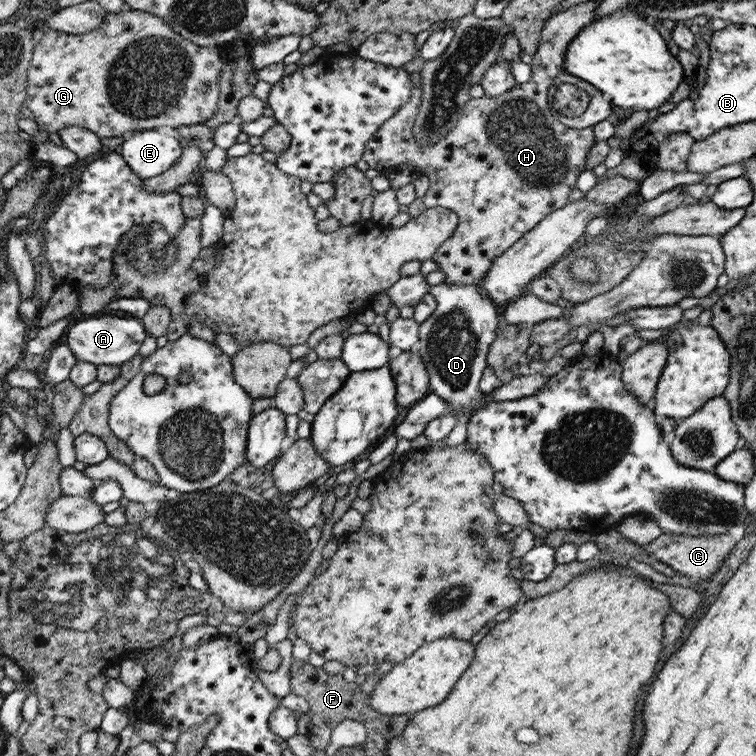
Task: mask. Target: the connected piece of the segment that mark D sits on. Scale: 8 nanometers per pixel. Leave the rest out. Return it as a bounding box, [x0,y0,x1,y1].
[415,282,502,421]

